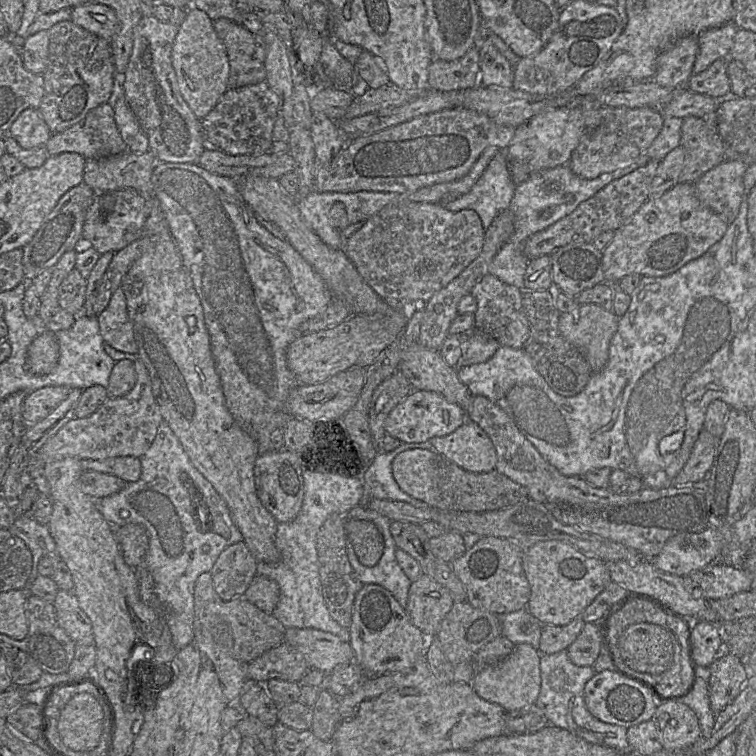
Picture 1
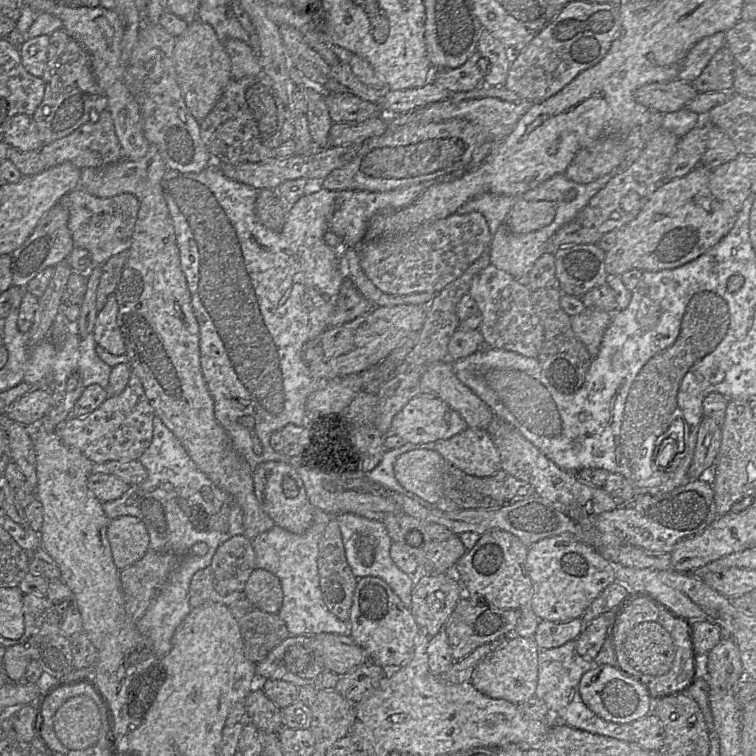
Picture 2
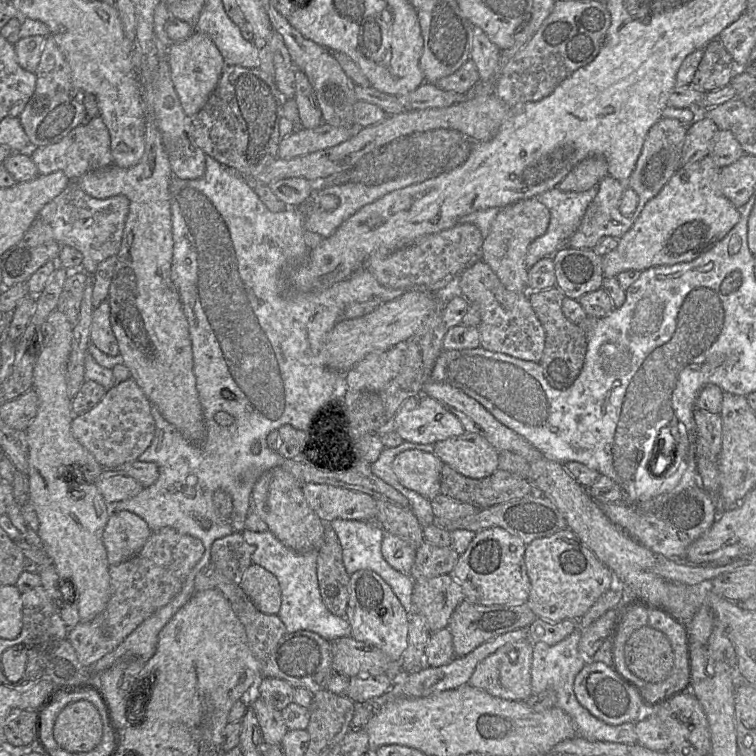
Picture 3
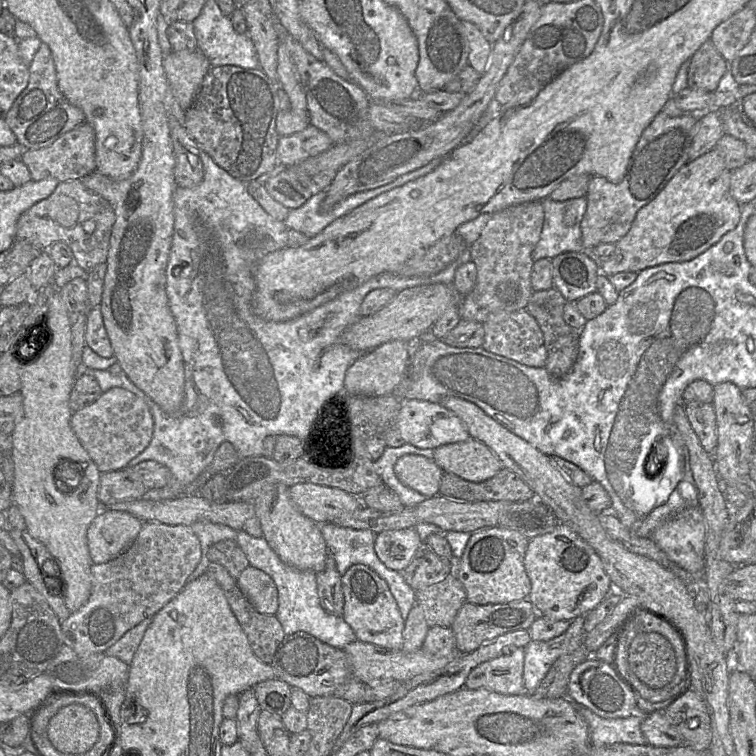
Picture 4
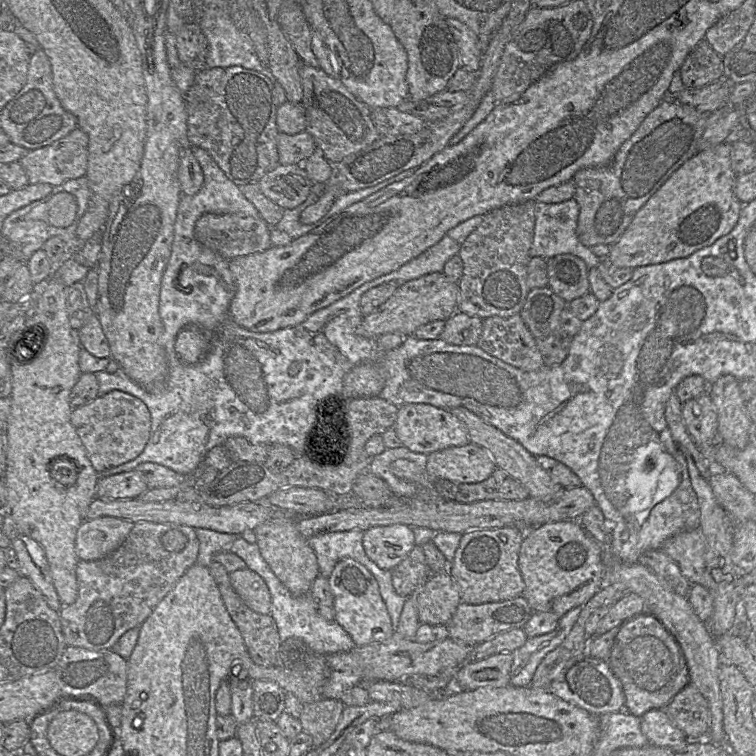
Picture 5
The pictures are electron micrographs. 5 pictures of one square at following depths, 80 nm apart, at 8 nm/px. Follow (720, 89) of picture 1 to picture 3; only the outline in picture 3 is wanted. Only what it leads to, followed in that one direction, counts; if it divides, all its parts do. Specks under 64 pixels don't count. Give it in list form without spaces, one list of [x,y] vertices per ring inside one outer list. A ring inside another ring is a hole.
[[[716,38],[704,47],[690,85],[701,93],[708,93],[730,85],[737,70],[733,58]]]

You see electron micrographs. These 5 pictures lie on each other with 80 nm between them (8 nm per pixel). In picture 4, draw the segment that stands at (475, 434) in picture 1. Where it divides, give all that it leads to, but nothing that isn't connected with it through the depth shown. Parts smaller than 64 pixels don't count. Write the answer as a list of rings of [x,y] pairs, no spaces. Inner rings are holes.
[[[469,437],[465,441],[439,446],[432,458],[444,471],[470,482],[483,482],[502,468],[500,460],[484,443]]]

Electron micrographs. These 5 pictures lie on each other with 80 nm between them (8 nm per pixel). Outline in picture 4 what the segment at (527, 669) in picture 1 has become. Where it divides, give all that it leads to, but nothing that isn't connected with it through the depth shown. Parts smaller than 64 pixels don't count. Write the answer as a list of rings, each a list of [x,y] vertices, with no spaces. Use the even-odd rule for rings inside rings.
[[[508,646],[502,653],[475,667],[464,687],[486,689],[502,695],[528,693],[523,682],[524,648]]]

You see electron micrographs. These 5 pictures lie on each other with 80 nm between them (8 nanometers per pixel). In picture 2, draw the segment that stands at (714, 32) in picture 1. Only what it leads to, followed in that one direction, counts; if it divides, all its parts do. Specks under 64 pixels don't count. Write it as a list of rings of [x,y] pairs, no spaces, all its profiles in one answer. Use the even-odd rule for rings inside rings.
[[[725,32],[702,39],[688,53],[677,79],[692,83],[702,73],[712,57],[724,46]]]

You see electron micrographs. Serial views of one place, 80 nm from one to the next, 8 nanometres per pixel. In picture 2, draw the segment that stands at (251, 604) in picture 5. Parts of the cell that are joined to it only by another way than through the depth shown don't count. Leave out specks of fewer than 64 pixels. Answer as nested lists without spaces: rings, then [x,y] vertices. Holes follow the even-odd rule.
[[[255,568],[243,592],[255,607],[264,612],[277,614],[282,606],[283,592],[280,580],[267,570]]]

